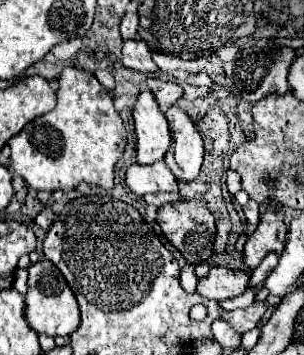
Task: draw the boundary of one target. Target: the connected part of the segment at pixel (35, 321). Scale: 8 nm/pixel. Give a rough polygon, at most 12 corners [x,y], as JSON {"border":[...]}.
{"border":[[46,259],[28,267],[24,319],[38,335],[70,335],[80,311]]}

